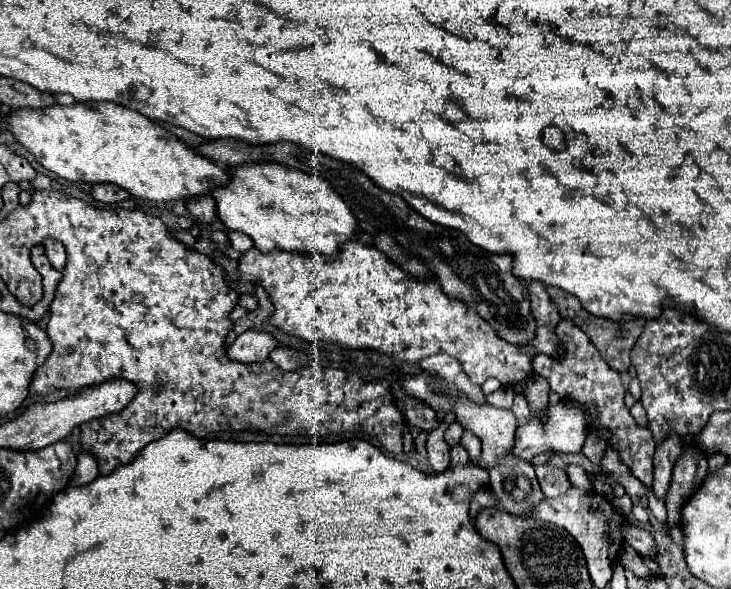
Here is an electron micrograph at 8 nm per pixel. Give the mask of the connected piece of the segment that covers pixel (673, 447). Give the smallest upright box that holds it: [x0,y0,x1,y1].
[653,435,683,497]

